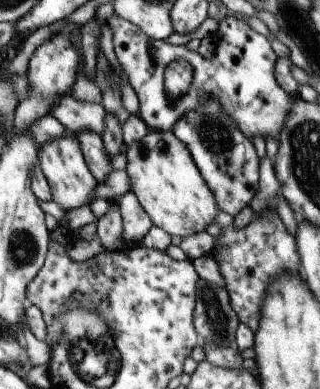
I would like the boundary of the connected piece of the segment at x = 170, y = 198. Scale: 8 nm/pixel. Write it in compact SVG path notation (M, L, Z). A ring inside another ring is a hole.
M148 130L141 139L126 147L125 157L124 170L130 183L130 191L136 195L139 205L149 216L152 225L163 229L167 235L185 237L203 232L205 226L212 223L213 217L218 213L213 194L197 171L187 148L173 135L171 130Z

